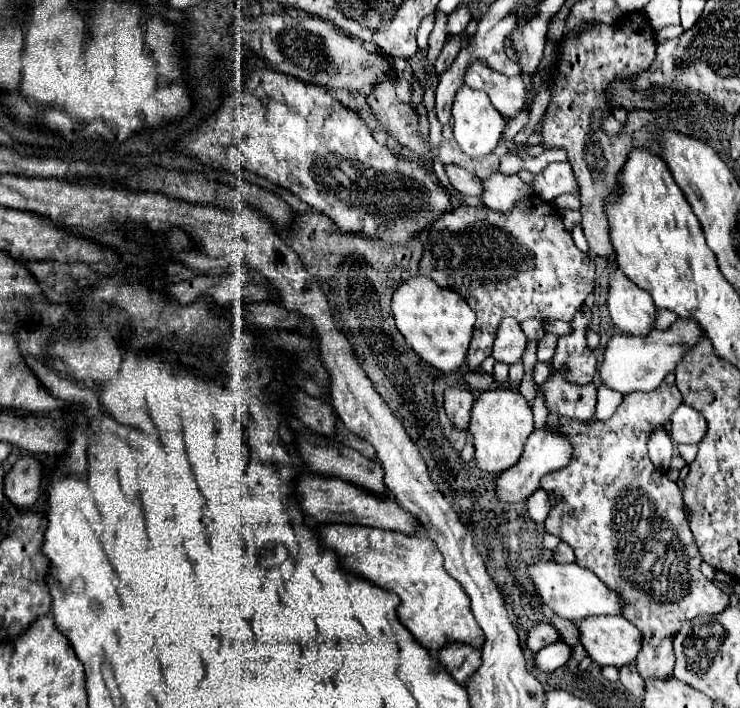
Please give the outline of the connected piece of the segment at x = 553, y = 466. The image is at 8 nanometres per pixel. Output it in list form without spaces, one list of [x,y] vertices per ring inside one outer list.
[[[543,424],[541,428],[533,430],[531,436],[527,438],[523,458],[513,466],[513,470],[505,470],[497,480],[497,496],[499,500],[505,500],[505,502],[523,502],[539,488],[539,482],[545,474],[553,470],[561,470],[563,466],[569,466],[569,464],[571,464],[569,436],[565,432],[553,432],[549,424]]]

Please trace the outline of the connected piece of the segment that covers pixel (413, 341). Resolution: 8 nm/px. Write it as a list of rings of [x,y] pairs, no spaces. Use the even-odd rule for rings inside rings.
[[[413,276],[395,290],[391,310],[397,330],[427,366],[433,366],[445,376],[457,374],[461,370],[475,328],[475,312],[465,302],[465,298],[461,298],[451,288],[437,286],[427,276]]]

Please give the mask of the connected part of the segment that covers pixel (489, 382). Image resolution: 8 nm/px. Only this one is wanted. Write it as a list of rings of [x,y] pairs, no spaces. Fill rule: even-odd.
[[[465,374],[465,380],[471,390],[487,390],[493,386],[493,378],[487,374]]]

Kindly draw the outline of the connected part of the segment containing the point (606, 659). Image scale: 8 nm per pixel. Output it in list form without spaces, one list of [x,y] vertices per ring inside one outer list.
[[[623,616],[587,618],[579,624],[581,644],[599,666],[631,666],[643,644],[643,634]]]

